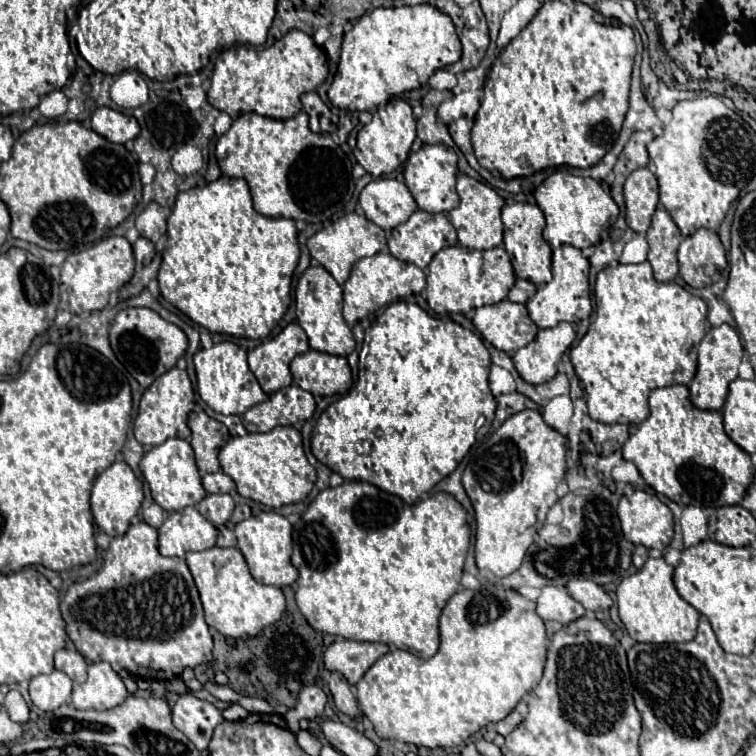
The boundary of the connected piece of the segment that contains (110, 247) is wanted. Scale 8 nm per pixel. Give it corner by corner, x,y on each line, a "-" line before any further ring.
110,236
100,240
88,250
70,254
62,264
62,284
70,288
66,308
72,312
72,298
84,312
102,310
108,304
108,296
114,290
120,290
134,274
134,254
132,244
122,236

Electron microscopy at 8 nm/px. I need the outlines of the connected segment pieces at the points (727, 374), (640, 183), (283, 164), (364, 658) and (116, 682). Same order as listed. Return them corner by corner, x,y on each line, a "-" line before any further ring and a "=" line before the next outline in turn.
722,324
718,328
712,328
704,340
698,346
698,368
696,368
696,376
690,384
690,402
700,408
700,410
720,410
726,402
728,396
728,386
732,380
738,378
738,366
742,360
742,344
740,344
740,336
738,332
728,326
=
648,168
634,170
624,182
626,202
626,224
644,234
650,228
650,218
658,206
658,184
656,176
=
254,112
242,114
232,122
230,130
218,138
216,158
224,176
238,176
248,182
252,200
254,200
254,210
268,218
292,218
292,220
304,220
310,224
328,222
336,218
338,204
340,204
340,214
344,212
344,206
350,202
354,192
352,166
346,154
332,140
330,134
326,132
314,134
308,128
306,112
298,112
294,118
288,118
288,120
274,120
=
340,640
326,648
324,666
328,670
342,672
348,682
356,684
364,676
364,672
386,652
388,652
386,644
=
108,662
88,666
88,680
72,690
72,704
78,710
110,710
124,702
128,690

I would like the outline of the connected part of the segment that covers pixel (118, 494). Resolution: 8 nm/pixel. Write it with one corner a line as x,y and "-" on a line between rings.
118,460
96,478
96,484
92,488
90,506
92,506
94,522
98,524
98,528
102,532
106,532
110,536
122,536
128,530
130,520
138,514
142,498
144,498
144,492
142,492
140,480
134,476
132,468
126,462

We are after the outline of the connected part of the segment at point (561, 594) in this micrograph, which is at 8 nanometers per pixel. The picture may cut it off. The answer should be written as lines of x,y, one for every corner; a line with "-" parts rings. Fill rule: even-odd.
544,586
540,598
536,600
536,614
542,620
556,620
560,624
568,624
586,614
584,606
576,602
566,588

